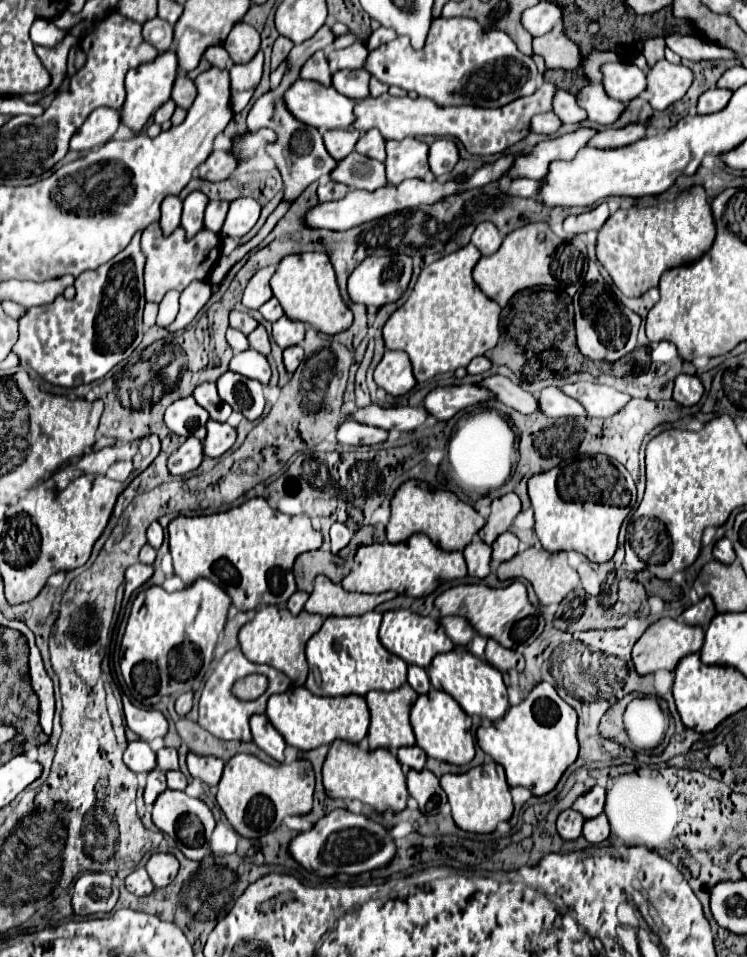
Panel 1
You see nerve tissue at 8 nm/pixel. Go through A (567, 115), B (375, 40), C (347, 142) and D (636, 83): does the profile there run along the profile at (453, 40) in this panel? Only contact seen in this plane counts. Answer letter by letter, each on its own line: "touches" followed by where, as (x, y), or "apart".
A: apart
B: touches (381, 44)
C: apart
D: apart

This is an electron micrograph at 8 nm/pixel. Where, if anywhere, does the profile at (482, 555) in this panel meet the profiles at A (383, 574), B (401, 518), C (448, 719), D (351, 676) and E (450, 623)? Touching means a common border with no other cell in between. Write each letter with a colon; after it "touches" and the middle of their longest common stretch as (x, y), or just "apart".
A: touches (465, 561)
B: touches (469, 543)
C: apart
D: apart
E: apart

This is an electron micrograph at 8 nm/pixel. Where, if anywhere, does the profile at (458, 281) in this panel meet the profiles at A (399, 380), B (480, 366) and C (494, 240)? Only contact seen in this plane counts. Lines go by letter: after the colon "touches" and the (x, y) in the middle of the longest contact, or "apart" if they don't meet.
A: touches (409, 361)
B: touches (475, 357)
C: touches (477, 248)

